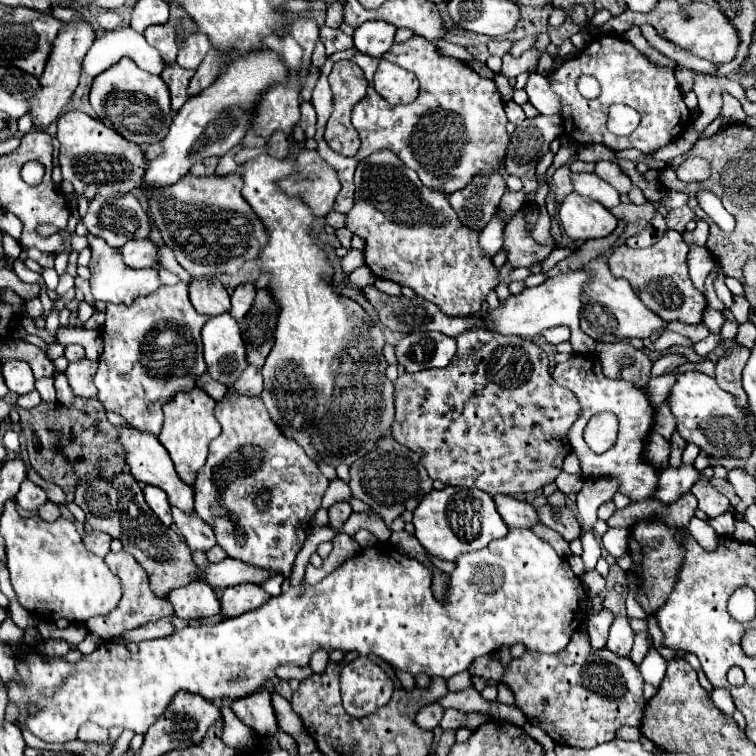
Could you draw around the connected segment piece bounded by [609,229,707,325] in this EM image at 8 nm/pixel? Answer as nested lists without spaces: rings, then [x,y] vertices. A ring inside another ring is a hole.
[[[669,229],[655,245],[645,249],[631,249],[627,245],[619,245],[609,259],[609,267],[613,275],[627,279],[635,289],[637,297],[645,303],[645,307],[661,319],[697,325],[703,321],[703,309],[707,307],[707,299],[689,279],[687,255],[689,245],[683,241],[681,233]]]

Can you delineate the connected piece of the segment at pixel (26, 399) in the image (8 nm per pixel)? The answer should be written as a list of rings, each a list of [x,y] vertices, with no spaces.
[[[33,390],[31,393],[21,395],[17,399],[17,405],[23,405],[23,409],[31,409],[41,402],[40,394],[37,390]]]

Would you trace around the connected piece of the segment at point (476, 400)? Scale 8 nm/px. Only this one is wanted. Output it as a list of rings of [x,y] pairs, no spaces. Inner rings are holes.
[[[469,329],[465,333],[459,333],[455,337],[457,341],[457,353],[453,361],[443,369],[425,369],[419,373],[403,373],[395,381],[395,421],[393,421],[393,437],[397,443],[405,445],[413,453],[419,455],[421,463],[425,465],[427,473],[433,479],[443,481],[445,485],[459,485],[467,489],[483,489],[491,495],[519,495],[519,493],[533,493],[539,491],[545,483],[555,481],[555,477],[561,471],[561,463],[565,455],[571,451],[571,445],[567,441],[567,429],[575,423],[575,417],[579,415],[579,401],[575,401],[575,395],[569,389],[563,389],[557,385],[549,373],[549,359],[547,353],[537,347],[533,341],[527,341],[523,337],[503,337],[499,333],[489,333],[483,329]]]

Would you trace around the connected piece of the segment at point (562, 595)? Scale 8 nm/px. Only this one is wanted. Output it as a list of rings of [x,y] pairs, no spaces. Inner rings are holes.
[[[511,529],[507,537],[491,541],[491,545],[461,553],[455,559],[455,569],[449,573],[447,597],[435,601],[432,591],[433,573],[421,561],[399,555],[399,551],[377,543],[363,549],[359,555],[347,559],[333,573],[329,573],[317,585],[303,589],[287,585],[279,597],[271,597],[265,605],[247,611],[239,617],[227,617],[217,625],[185,627],[163,639],[141,641],[139,651],[131,653],[125,645],[119,643],[101,643],[93,653],[83,655],[77,663],[67,663],[61,657],[45,659],[31,651],[25,657],[17,659],[17,671],[25,681],[25,689],[19,685],[9,687],[9,697],[19,703],[21,715],[19,721],[41,741],[47,743],[67,743],[77,739],[77,731],[83,723],[93,721],[99,727],[111,729],[131,729],[135,733],[147,733],[159,715],[163,715],[175,691],[197,693],[205,699],[239,699],[251,695],[251,691],[265,687],[275,681],[275,669],[281,663],[293,663],[299,667],[309,665],[311,655],[323,647],[327,651],[357,651],[361,655],[375,653],[389,665],[407,671],[411,675],[425,673],[429,677],[449,679],[455,673],[467,671],[477,657],[497,653],[503,645],[511,647],[523,643],[529,651],[539,653],[559,653],[571,641],[571,635],[587,619],[587,591],[583,581],[571,571],[565,557],[559,557],[555,549],[541,541],[531,529]],[[61,687],[51,699],[41,697],[43,689]],[[25,703],[37,703],[41,717],[55,719],[35,719],[27,717]]]

